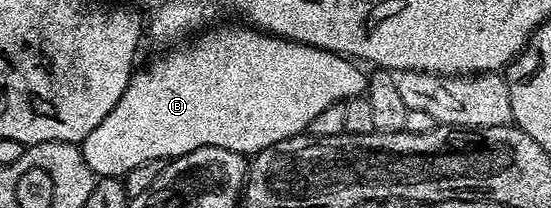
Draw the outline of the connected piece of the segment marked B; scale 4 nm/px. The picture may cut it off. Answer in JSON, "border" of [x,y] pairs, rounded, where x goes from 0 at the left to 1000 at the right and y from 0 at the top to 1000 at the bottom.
{"border":[[[459,125],[437,130],[383,130],[358,178],[359,231],[323,221],[296,245],[301,255],[283,274],[267,327],[252,322],[245,341],[203,548],[196,548],[196,567],[189,567],[189,587],[181,587],[181,606],[174,606],[152,683],[156,774],[172,851],[221,856],[243,803],[270,769],[301,779],[318,750],[363,721],[363,702],[407,702],[407,721],[441,740],[475,731],[501,683],[550,649],[561,620],[566,567],[595,529],[595,510],[662,447],[666,351],[657,351],[641,284],[519,192],[514,173],[494,173]]]}

